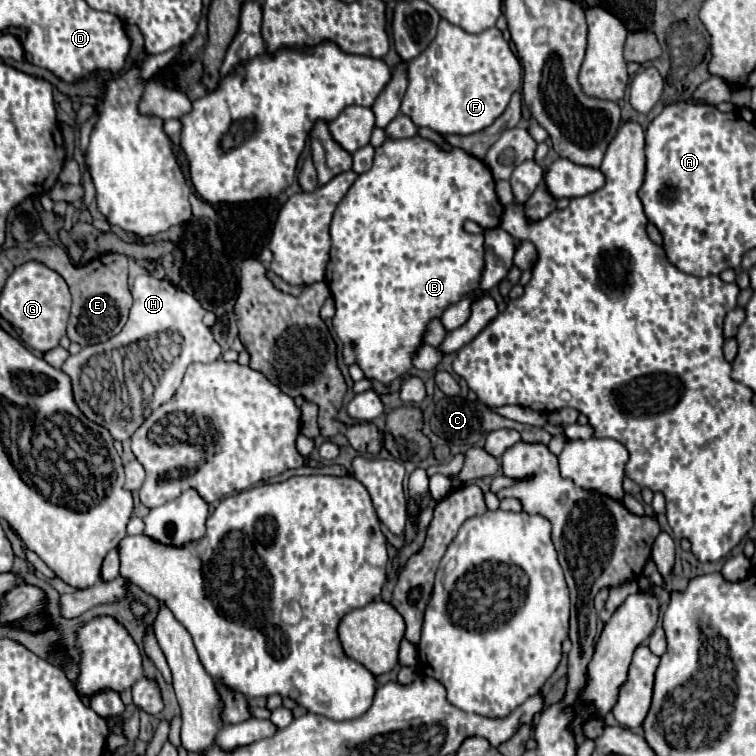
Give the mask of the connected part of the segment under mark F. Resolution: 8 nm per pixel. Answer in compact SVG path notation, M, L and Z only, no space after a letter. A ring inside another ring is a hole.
M441 20L435 40L421 52L421 56L407 64L407 70L409 84L401 102L401 112L409 116L417 126L427 126L439 134L473 134L493 124L493 120L507 108L511 94L521 86L523 76L519 60L509 50L509 44L503 40L497 28L471 34L447 20Z

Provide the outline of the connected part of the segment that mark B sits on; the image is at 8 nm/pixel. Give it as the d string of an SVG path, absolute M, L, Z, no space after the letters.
M421 136L401 138L401 140L387 138L379 148L375 148L375 162L373 162L371 170L361 174L353 182L353 186L349 188L349 192L345 194L345 198L337 206L333 222L331 222L331 230L329 230L329 234L331 234L331 260L327 266L325 280L327 280L327 286L329 286L333 300L335 300L335 306L337 306L337 312L333 316L333 328L343 342L345 362L347 364L357 362L367 378L379 380L379 382L391 382L391 380L407 374L413 366L411 356L421 346L421 336L425 332L427 322L431 318L439 318L447 306L459 302L467 292L475 290L479 284L481 270L483 270L483 234L465 232L463 230L465 220L473 220L481 228L495 228L495 226L499 226L501 214L503 214L503 206L495 194L495 180L493 180L487 164L483 160L477 160L475 156L469 156L467 152L461 152L461 148L443 150L433 140L425 140Z

